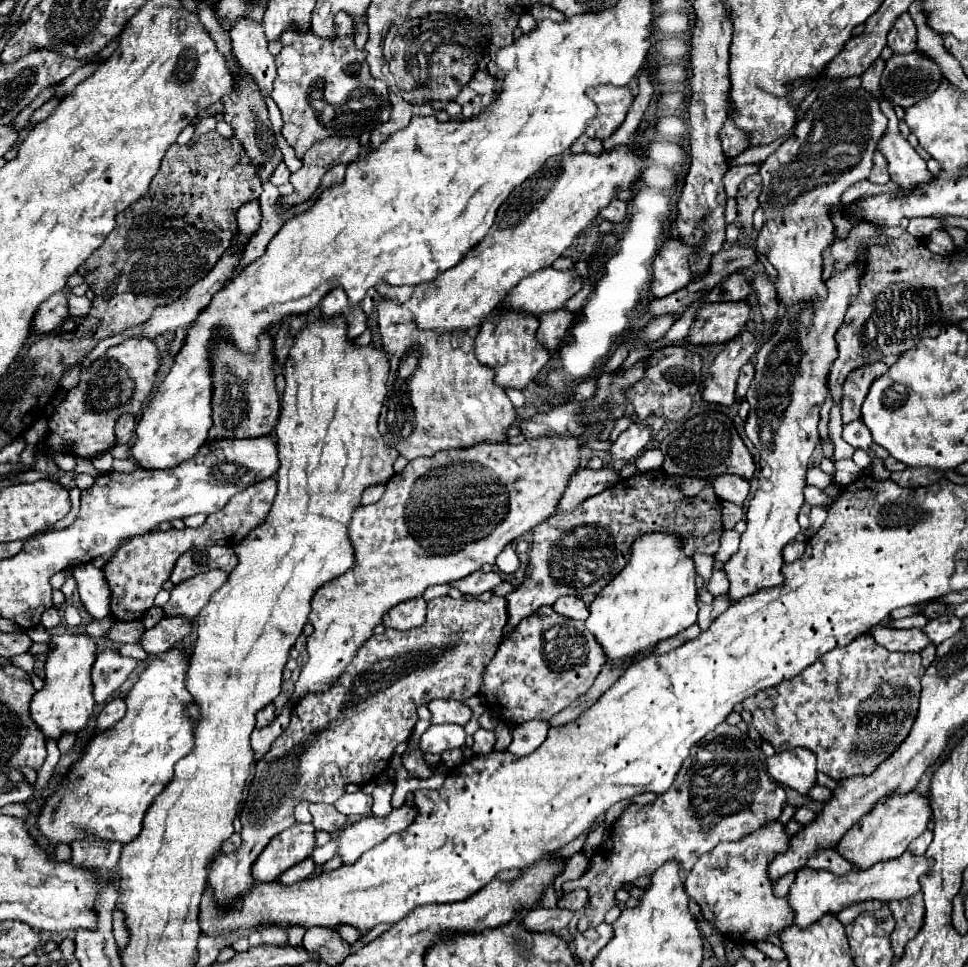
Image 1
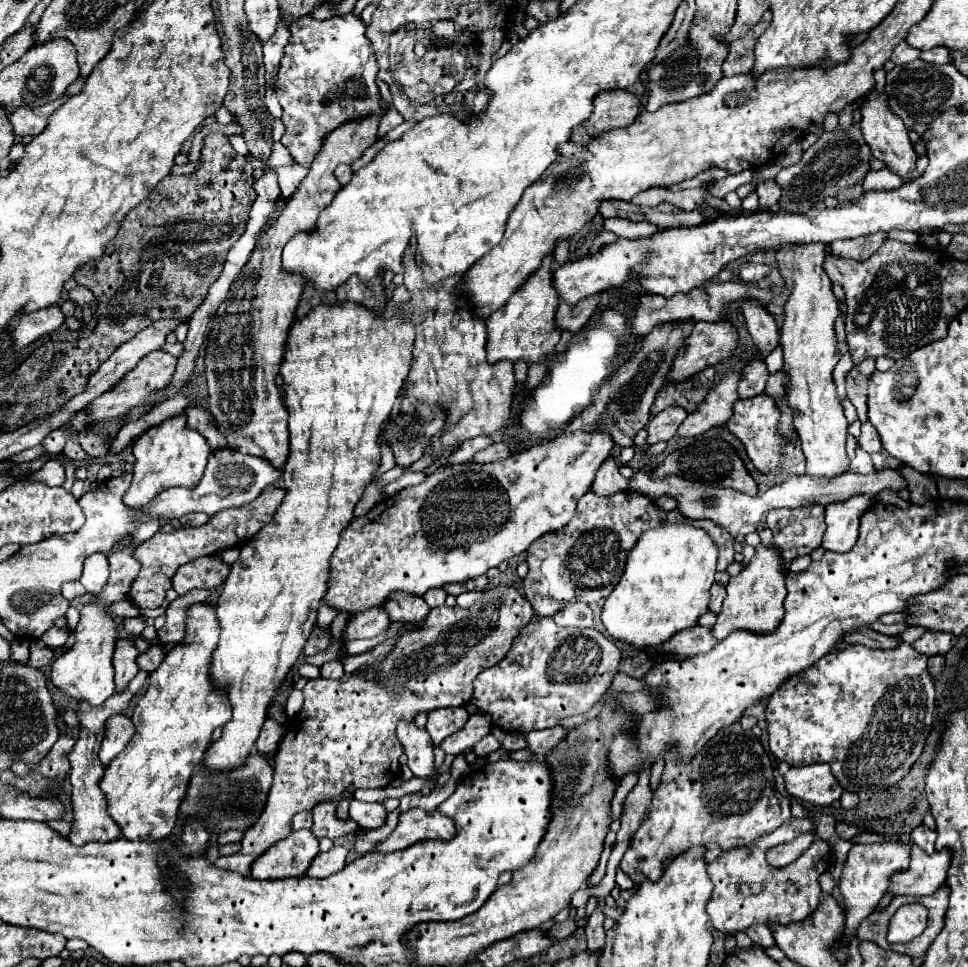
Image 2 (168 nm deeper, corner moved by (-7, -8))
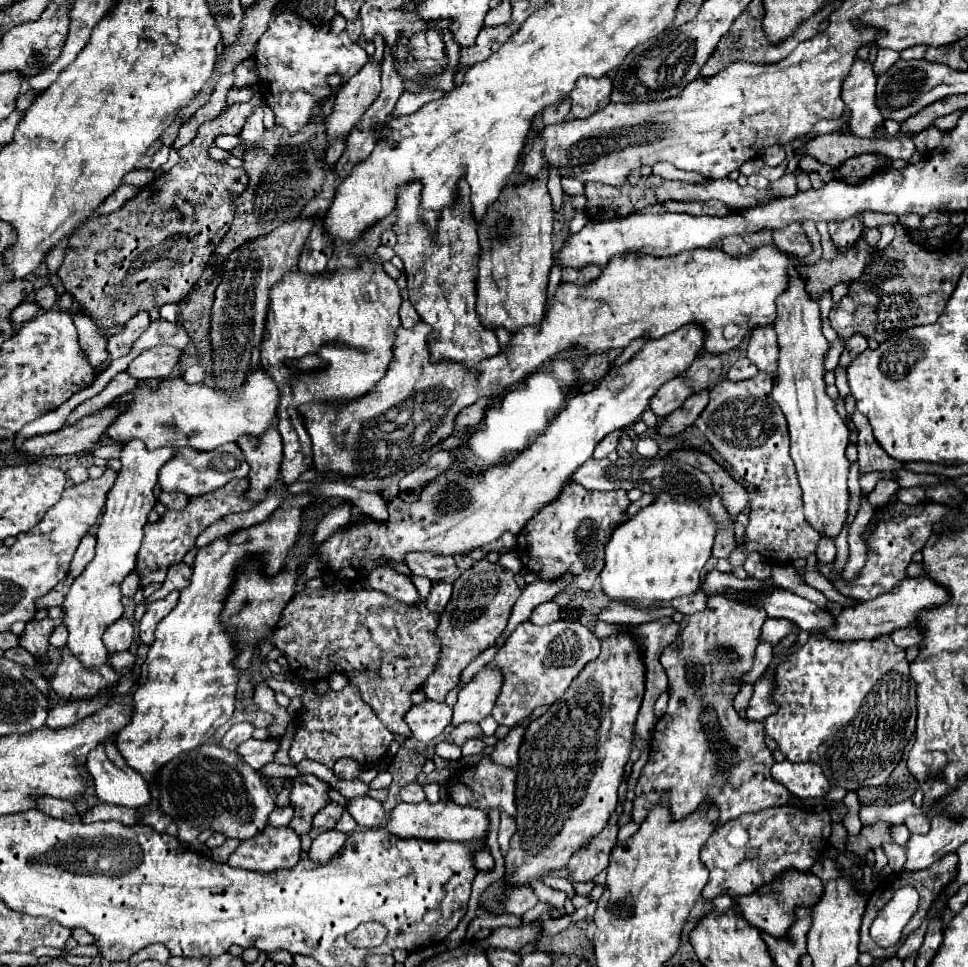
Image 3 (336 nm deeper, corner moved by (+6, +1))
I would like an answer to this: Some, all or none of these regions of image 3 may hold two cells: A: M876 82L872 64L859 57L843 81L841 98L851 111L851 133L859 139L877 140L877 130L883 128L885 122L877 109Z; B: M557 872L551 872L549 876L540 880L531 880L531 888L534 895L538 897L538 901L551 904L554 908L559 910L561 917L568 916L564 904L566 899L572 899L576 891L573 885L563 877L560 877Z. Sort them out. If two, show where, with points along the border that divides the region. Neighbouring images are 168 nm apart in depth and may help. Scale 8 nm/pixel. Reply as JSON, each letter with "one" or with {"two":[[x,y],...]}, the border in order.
{"A":"one","B":{"two":[[541,882],[563,890],[569,898]]}}

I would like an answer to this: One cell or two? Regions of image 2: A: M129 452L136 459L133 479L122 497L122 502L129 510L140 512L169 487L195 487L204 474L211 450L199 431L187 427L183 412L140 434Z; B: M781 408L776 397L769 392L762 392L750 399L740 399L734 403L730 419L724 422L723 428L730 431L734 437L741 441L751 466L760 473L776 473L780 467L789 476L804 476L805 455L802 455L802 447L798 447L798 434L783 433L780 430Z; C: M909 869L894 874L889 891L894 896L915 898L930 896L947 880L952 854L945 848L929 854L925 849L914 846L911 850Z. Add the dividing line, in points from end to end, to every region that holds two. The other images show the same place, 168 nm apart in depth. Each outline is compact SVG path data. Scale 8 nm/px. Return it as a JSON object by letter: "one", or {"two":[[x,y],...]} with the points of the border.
{"A":"one","B":"one","C":"one"}

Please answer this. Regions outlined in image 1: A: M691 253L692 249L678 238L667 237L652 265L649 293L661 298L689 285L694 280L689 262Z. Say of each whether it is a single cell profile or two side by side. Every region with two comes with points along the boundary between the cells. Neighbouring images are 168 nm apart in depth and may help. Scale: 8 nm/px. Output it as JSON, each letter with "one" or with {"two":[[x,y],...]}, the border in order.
{"A":"one"}

